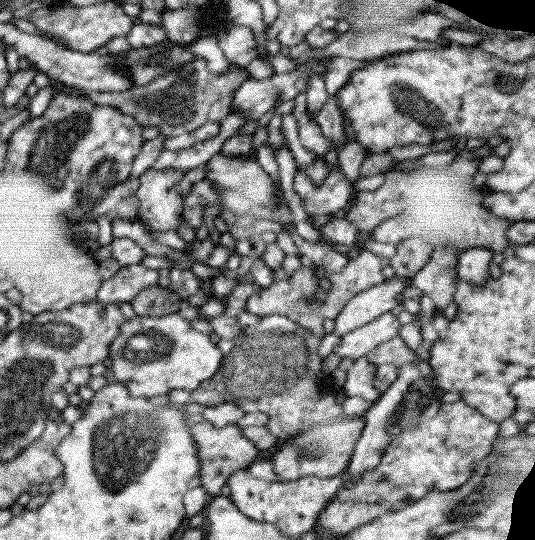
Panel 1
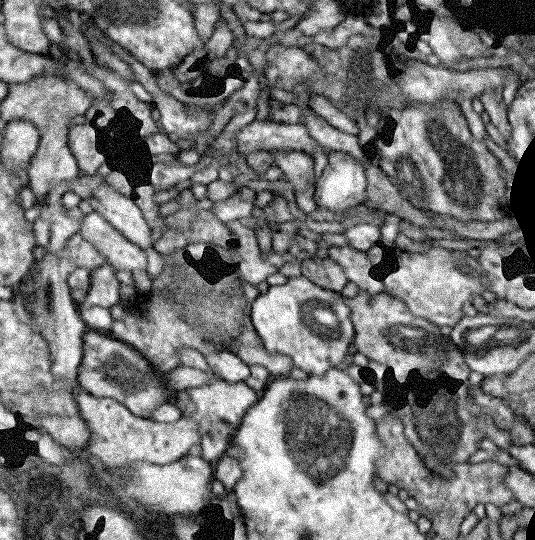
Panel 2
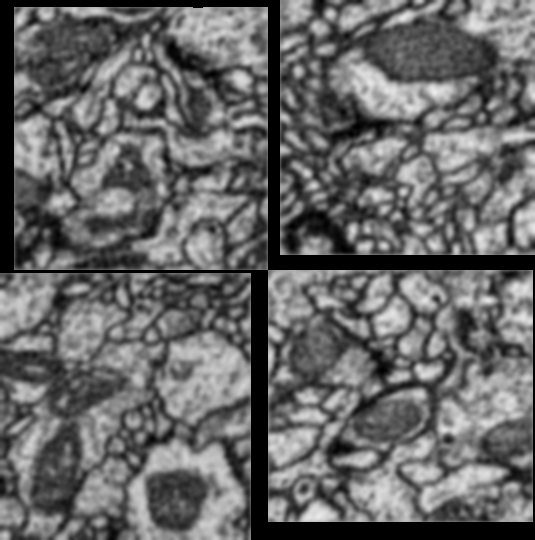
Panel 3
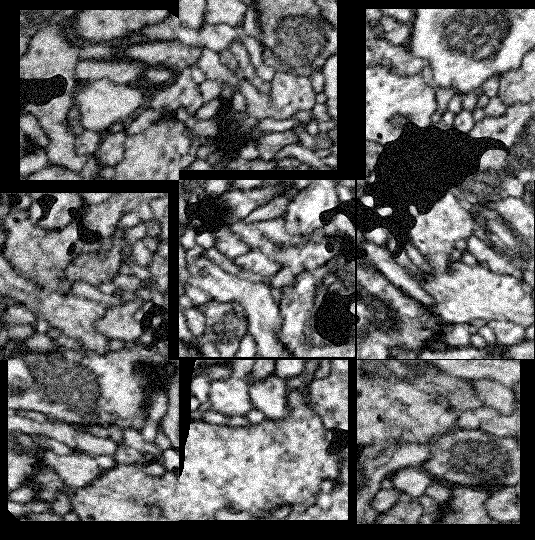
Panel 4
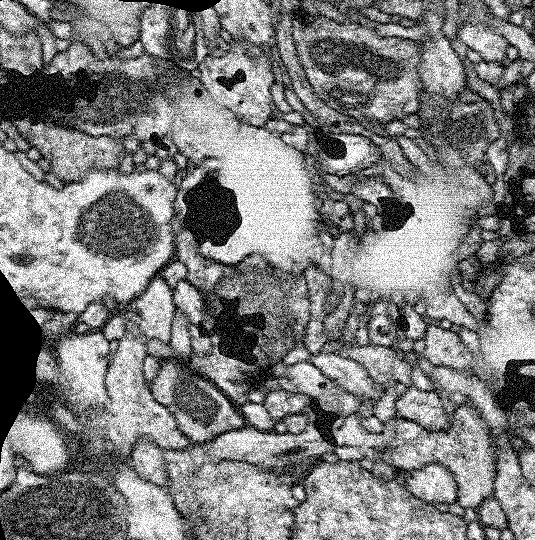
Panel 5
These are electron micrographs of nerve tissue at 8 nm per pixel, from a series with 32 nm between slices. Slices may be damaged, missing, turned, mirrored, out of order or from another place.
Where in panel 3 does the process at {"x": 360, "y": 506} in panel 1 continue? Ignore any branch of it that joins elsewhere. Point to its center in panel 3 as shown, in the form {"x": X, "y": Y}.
{"x": 419, "y": 473}

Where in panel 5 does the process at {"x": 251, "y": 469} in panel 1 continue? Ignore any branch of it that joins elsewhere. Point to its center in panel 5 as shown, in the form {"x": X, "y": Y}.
{"x": 149, "y": 370}

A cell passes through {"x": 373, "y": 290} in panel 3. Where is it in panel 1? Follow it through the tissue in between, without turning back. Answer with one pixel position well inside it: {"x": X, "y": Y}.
{"x": 366, "y": 307}

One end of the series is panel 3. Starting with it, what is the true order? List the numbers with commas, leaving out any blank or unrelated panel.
3, 4, 5, 2, 1

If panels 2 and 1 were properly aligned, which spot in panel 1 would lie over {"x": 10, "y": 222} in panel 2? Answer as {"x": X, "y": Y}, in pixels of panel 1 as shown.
{"x": 459, "y": 336}

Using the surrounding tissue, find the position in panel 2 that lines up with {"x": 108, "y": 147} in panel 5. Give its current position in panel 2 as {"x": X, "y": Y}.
{"x": 392, "y": 425}

